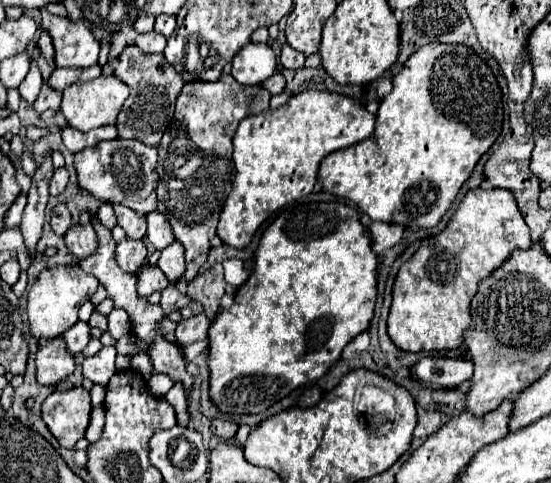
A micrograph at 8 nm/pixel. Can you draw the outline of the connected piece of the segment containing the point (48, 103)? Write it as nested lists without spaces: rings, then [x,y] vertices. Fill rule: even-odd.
[[[44,85],[40,95],[36,97],[36,101],[32,103],[32,107],[34,107],[36,113],[44,113],[46,109],[60,109],[61,101],[62,93],[58,93],[58,91],[50,89],[48,85]]]

